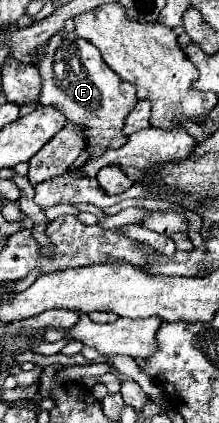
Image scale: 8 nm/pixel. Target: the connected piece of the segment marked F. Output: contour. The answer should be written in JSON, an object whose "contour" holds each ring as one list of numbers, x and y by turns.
{"contour":[[57,31,43,53,43,59,37,63,39,73,43,75,43,91,41,105,59,107,63,115,79,125,89,125,87,143,93,147,91,155,99,155,107,147,121,147,125,143,125,135,121,133,123,119,127,111,137,103,135,87,131,83,123,83,105,63,101,51,87,43,87,39,79,39,73,31]]}

